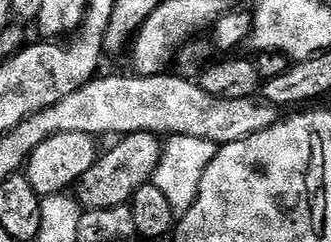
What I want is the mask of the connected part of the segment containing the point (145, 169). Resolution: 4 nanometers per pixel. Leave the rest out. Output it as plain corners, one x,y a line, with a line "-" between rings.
139,132
124,135
116,142
118,143
109,152
104,151
98,157
96,164
85,172
73,188
76,201
86,211
128,205
137,190
152,181
157,170
163,149
158,135

